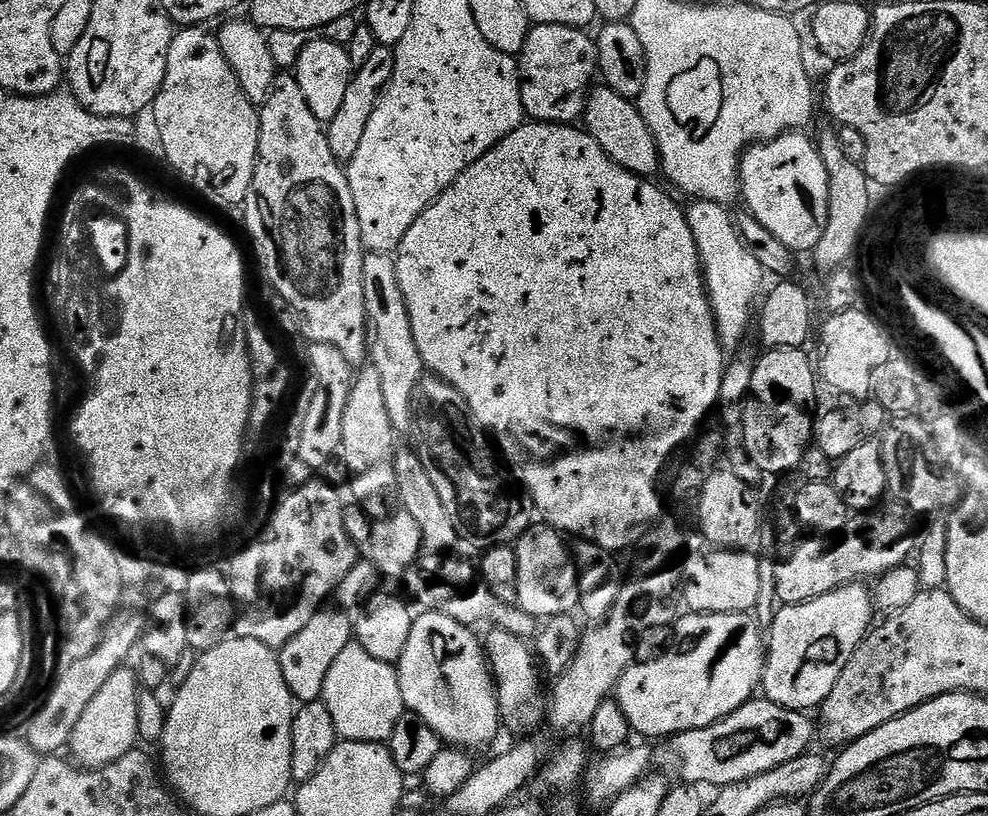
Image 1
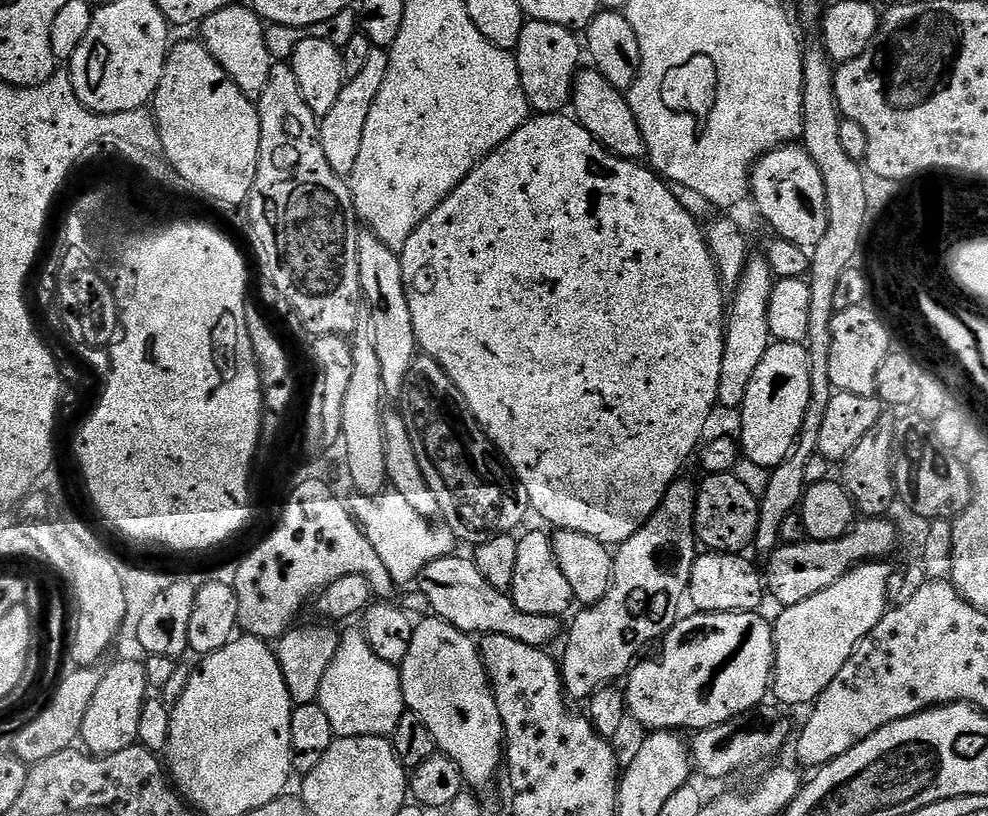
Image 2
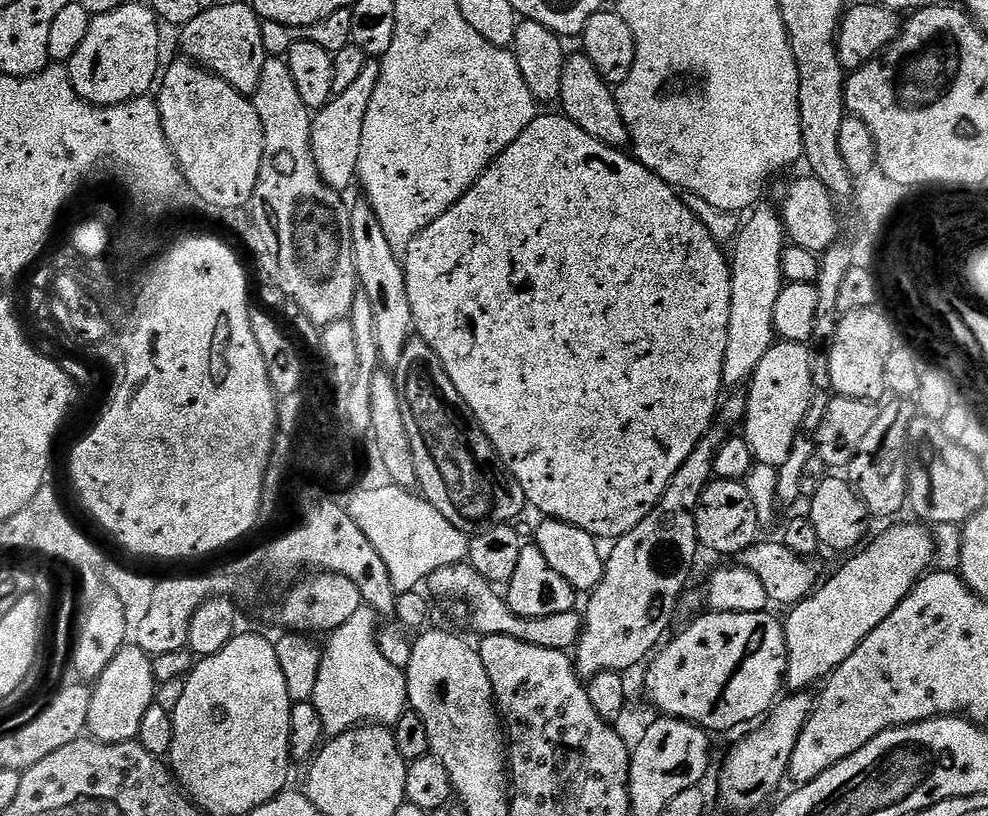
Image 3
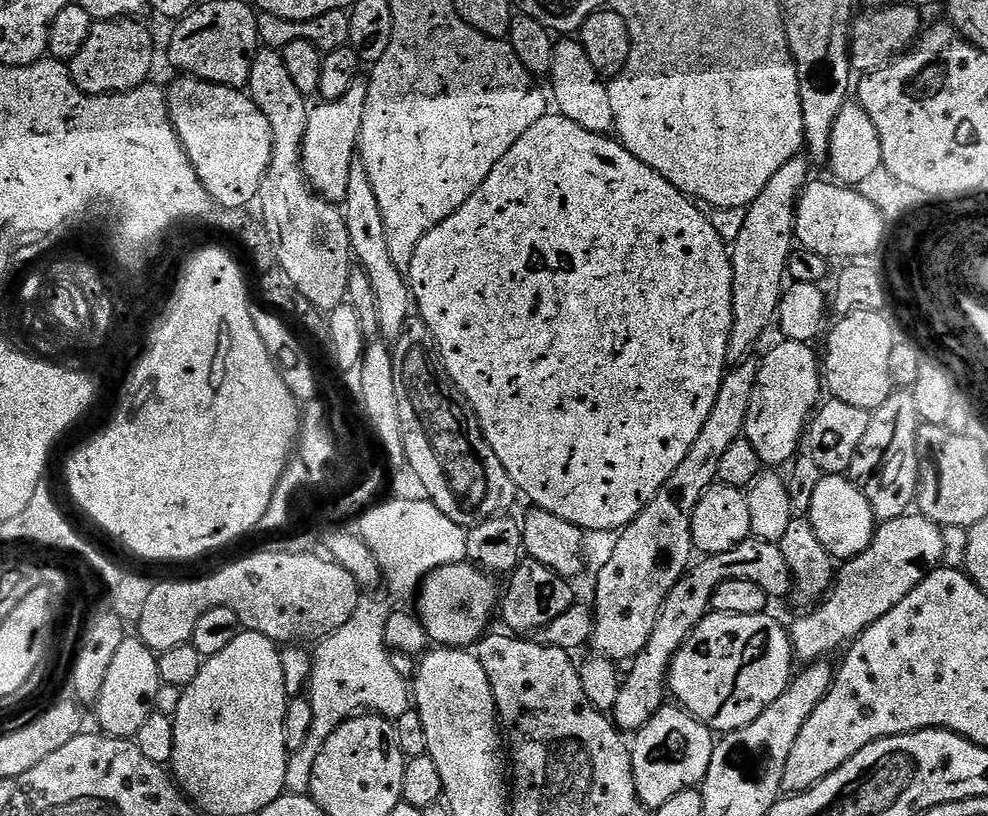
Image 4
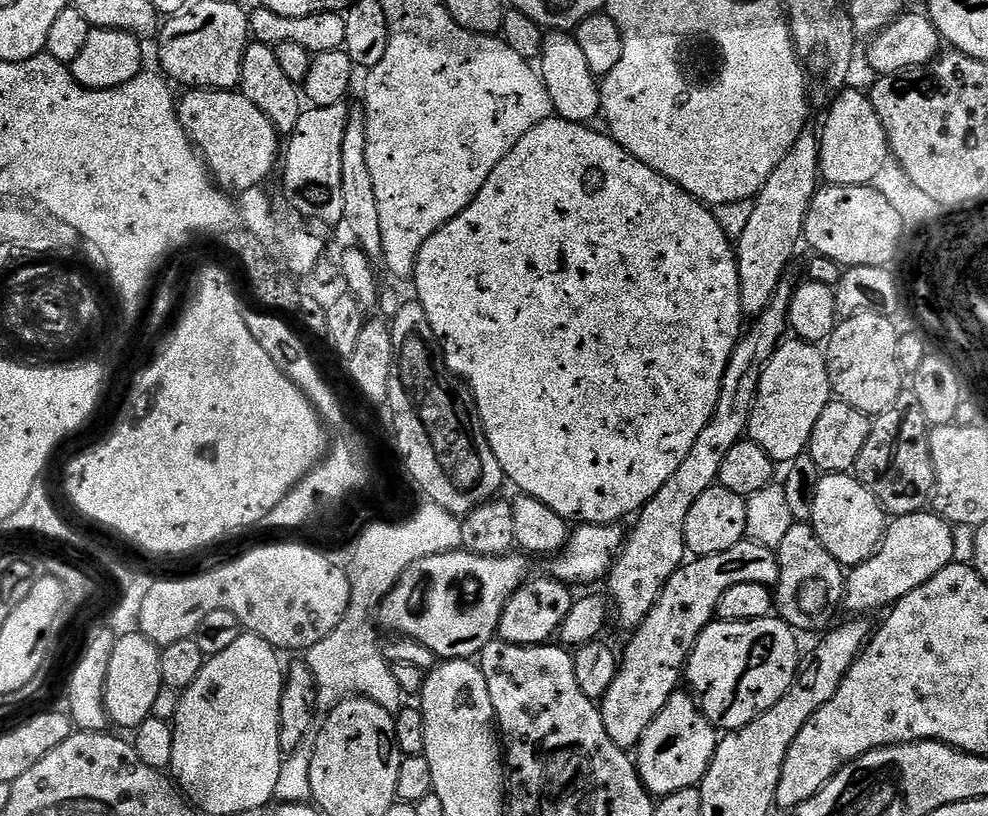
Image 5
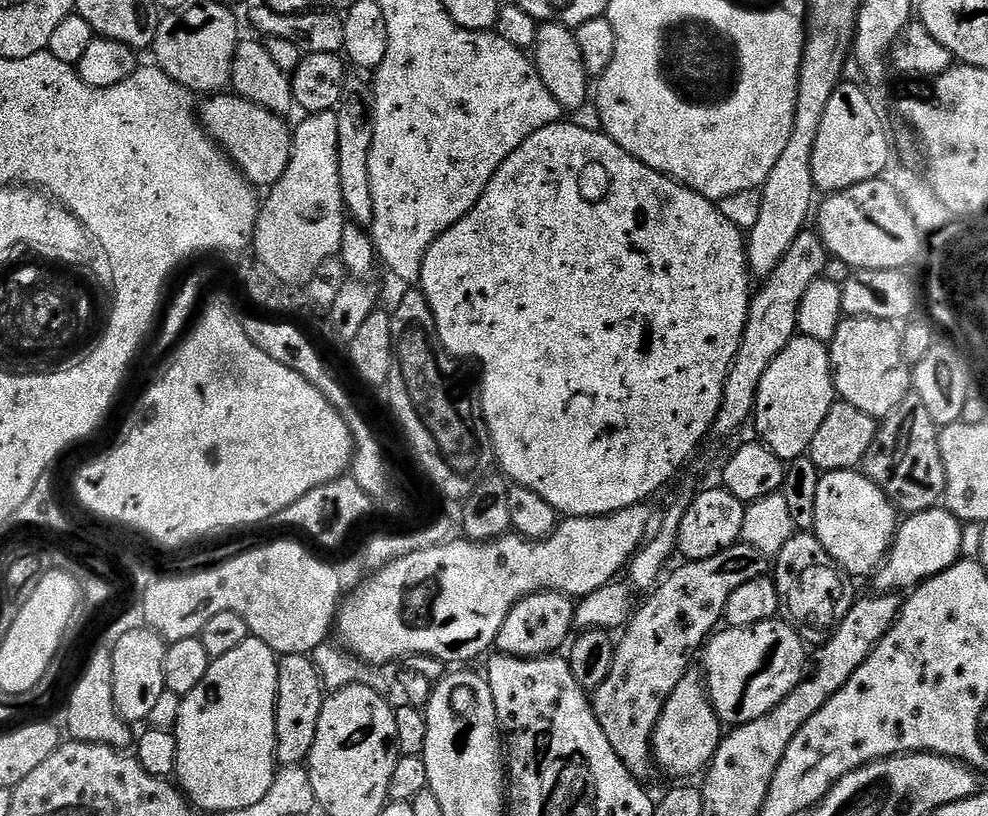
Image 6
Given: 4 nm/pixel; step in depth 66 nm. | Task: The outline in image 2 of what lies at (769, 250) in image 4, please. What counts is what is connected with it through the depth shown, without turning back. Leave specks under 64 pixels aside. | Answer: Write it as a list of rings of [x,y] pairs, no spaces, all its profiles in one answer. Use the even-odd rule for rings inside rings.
[[[756,254],[749,259],[740,280],[734,285],[736,294],[730,298],[730,315],[727,317],[724,333],[722,374],[718,378],[718,404],[721,409],[739,409],[746,398],[750,378],[754,378],[754,370],[758,370],[766,350],[774,343],[768,317],[773,283],[770,266],[765,262],[763,255]]]

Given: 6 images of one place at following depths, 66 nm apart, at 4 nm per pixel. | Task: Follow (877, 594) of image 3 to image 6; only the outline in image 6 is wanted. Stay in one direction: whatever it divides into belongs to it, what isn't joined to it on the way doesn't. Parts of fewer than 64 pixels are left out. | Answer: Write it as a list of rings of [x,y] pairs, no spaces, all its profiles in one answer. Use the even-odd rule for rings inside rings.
[[[927,508],[925,512],[911,513],[905,520],[908,521],[905,524],[903,521],[897,527],[892,547],[889,548],[883,564],[874,573],[877,593],[892,594],[900,590],[896,588],[911,590],[932,576],[942,574],[942,570],[961,559],[962,521],[954,514],[950,514],[947,508]]]

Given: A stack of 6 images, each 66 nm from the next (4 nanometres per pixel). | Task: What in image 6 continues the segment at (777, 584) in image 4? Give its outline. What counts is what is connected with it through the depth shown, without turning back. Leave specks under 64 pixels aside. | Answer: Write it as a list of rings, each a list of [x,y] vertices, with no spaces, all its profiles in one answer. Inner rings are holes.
[[[743,542],[730,545],[726,550],[714,554],[714,558],[690,560],[681,565],[681,568],[673,567],[649,595],[653,596],[637,607],[627,628],[623,629],[619,637],[621,640],[616,644],[614,662],[610,666],[610,674],[606,674],[606,682],[602,682],[602,686],[598,686],[591,697],[592,709],[606,738],[610,738],[610,746],[614,746],[618,758],[622,758],[626,770],[630,770],[630,774],[637,778],[644,778],[654,768],[652,735],[666,698],[674,694],[674,686],[678,686],[678,682],[682,682],[684,675],[693,667],[692,659],[695,656],[697,659],[708,637],[717,631],[718,625],[724,620],[724,608],[728,605],[730,594],[734,594],[734,590],[738,590],[738,586],[745,582],[767,576],[770,572],[769,557]]]

